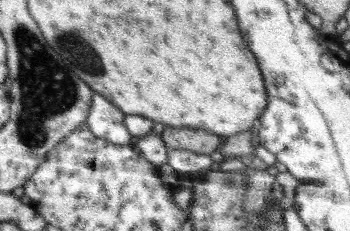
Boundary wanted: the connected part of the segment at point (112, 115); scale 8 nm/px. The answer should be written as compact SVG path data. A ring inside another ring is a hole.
M94 94L90 114L86 122L97 137L112 144L128 145L134 137L128 132L124 122L125 114L101 94Z

